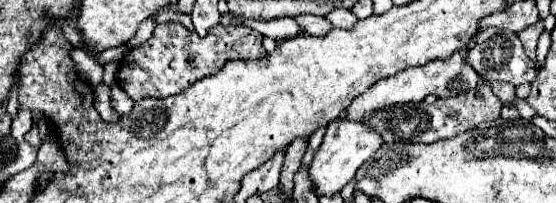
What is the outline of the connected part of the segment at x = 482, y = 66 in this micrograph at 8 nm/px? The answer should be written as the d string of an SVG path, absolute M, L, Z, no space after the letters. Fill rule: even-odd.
M489 28L481 30L477 34L475 46L467 54L469 66L479 74L481 80L485 82L509 82L509 84L523 84L523 82L533 82L537 68L533 62L529 62L527 54L523 52L523 46L517 38L515 32L509 30L499 30L499 28Z

